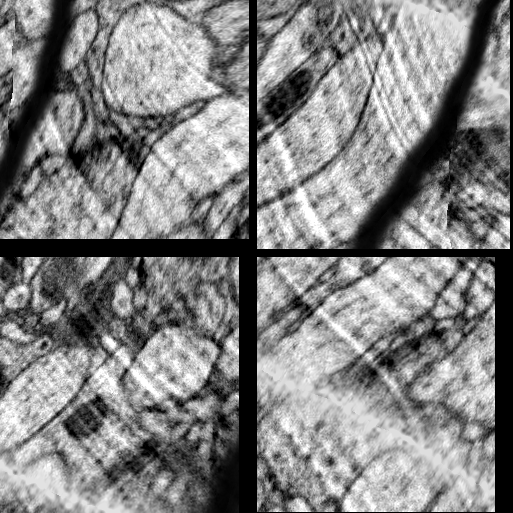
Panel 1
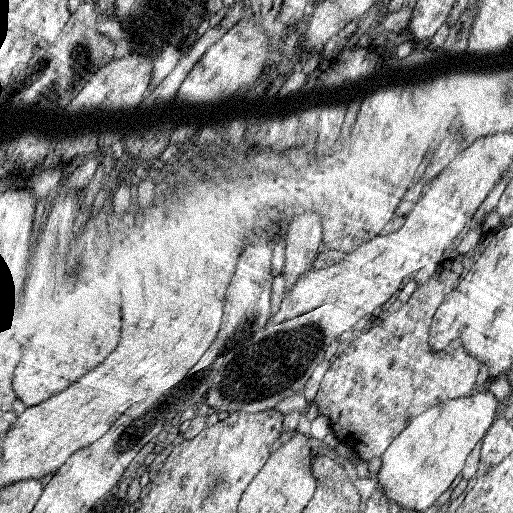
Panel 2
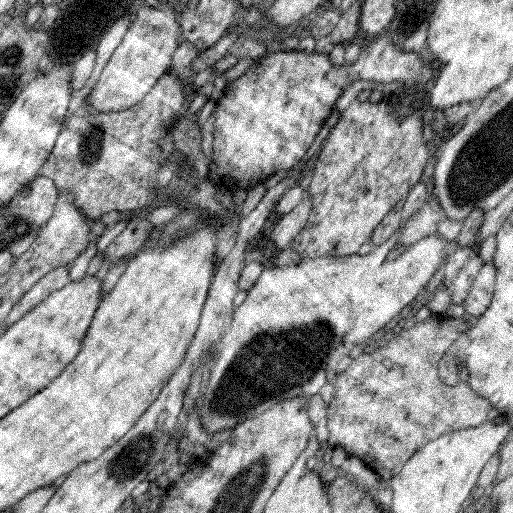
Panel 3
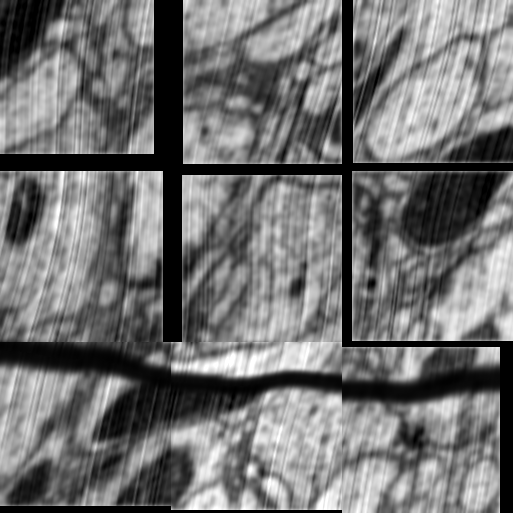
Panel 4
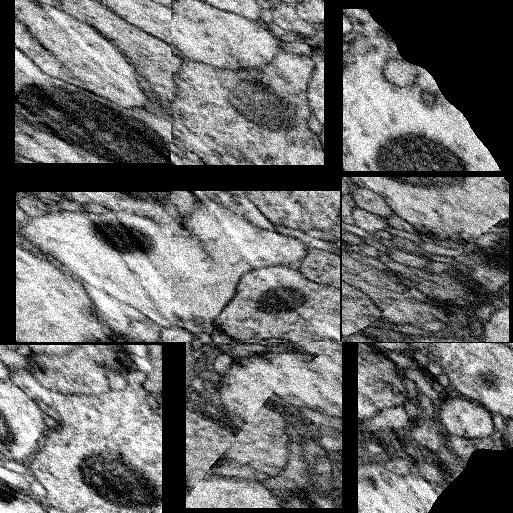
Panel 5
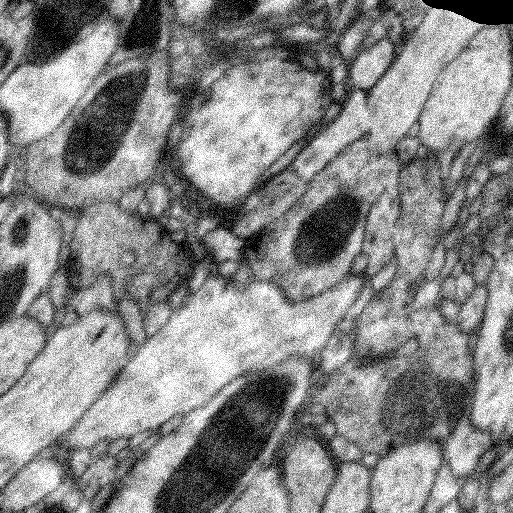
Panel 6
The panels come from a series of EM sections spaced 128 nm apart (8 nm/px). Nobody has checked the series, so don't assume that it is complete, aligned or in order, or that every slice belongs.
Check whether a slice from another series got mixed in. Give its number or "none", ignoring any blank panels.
none

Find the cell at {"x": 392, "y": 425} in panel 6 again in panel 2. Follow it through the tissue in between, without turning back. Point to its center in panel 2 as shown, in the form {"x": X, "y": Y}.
{"x": 367, "y": 392}

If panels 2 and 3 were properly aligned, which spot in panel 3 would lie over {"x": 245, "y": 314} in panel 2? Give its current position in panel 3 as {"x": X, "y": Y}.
{"x": 215, "y": 329}

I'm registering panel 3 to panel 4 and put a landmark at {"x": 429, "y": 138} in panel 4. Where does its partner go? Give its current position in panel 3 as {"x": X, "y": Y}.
{"x": 487, "y": 88}

